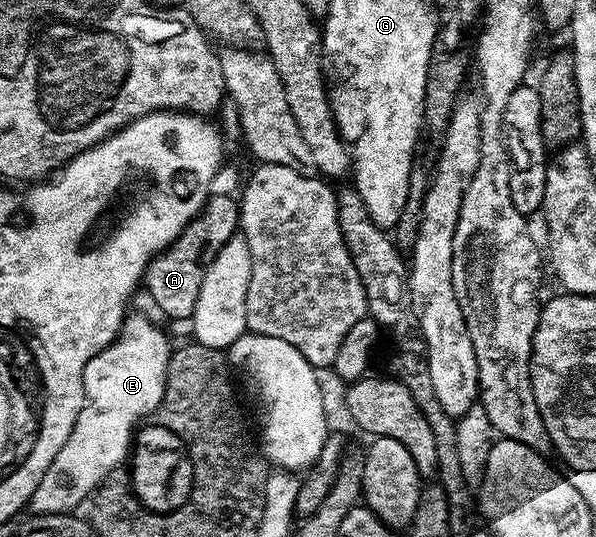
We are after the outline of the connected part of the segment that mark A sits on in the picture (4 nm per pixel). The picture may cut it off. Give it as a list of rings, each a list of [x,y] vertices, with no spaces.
[[[211,194],[206,200],[200,214],[191,221],[185,229],[180,233],[180,237],[174,243],[171,243],[165,251],[159,255],[153,256],[150,263],[146,266],[144,276],[144,291],[152,297],[152,301],[156,301],[156,305],[160,305],[163,316],[170,319],[186,319],[189,320],[193,316],[196,309],[196,297],[200,297],[200,285],[204,285],[204,273],[208,269],[208,265],[212,265],[212,261],[216,257],[216,253],[220,253],[220,249],[224,249],[232,236],[239,234],[240,231],[240,203],[237,198],[234,199],[230,195]]]

